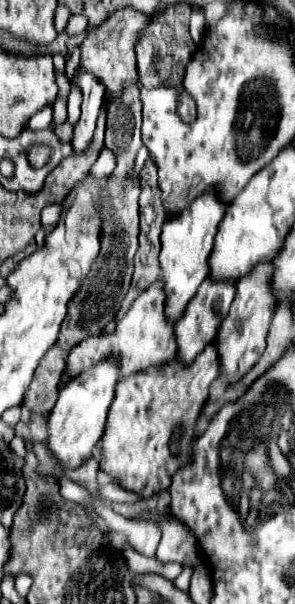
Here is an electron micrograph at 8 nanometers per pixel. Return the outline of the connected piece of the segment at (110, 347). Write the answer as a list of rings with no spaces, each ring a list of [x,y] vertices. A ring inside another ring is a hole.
[[[155,281],[147,291],[143,291],[133,307],[127,311],[127,315],[117,323],[117,329],[113,333],[97,333],[89,339],[83,339],[67,357],[65,363],[65,375],[77,375],[85,371],[87,367],[97,365],[103,359],[117,357],[119,359],[119,377],[127,377],[131,373],[147,371],[149,367],[159,367],[167,361],[173,361],[175,357],[175,341],[173,341],[173,323],[165,323],[163,315],[163,283]]]

